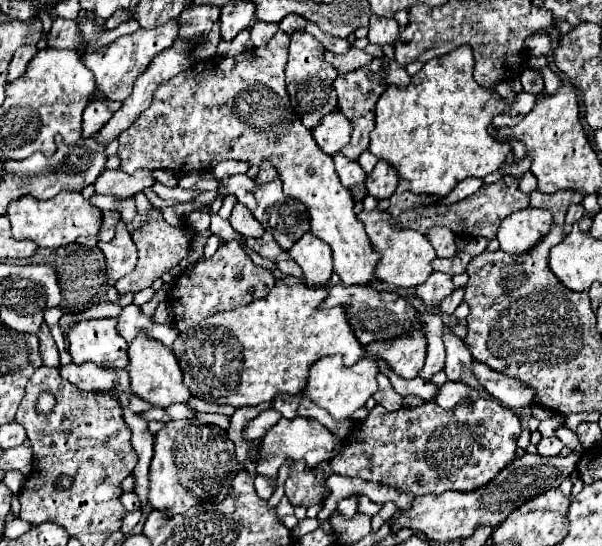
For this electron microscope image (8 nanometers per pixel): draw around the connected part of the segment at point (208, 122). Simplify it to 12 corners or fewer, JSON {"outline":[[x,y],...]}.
{"outline":[[289,36],[163,82],[121,170],[273,162],[345,286],[375,280],[353,196],[289,104]]}

